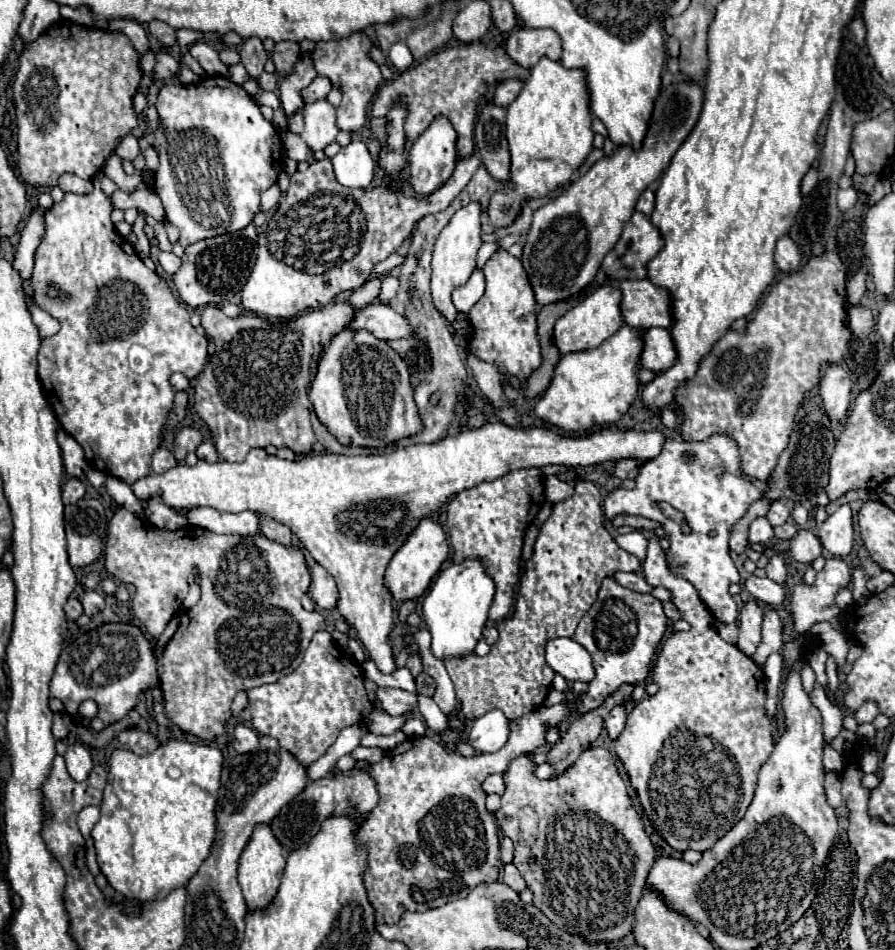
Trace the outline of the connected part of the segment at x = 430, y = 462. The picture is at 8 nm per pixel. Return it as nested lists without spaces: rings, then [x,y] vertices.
[[[486,423],[480,429],[460,431],[456,435],[450,435],[430,445],[410,445],[386,455],[350,457],[350,455],[314,453],[314,455],[298,457],[296,461],[284,461],[284,459],[278,459],[276,455],[268,455],[264,449],[254,449],[248,453],[248,457],[242,463],[198,461],[194,467],[184,463],[160,475],[148,473],[140,477],[138,481],[134,481],[130,489],[142,501],[148,501],[160,493],[162,501],[180,513],[186,513],[196,507],[214,507],[218,511],[228,511],[228,513],[242,513],[250,509],[256,513],[264,513],[272,517],[274,521],[290,527],[290,531],[298,537],[300,545],[314,557],[314,561],[322,565],[324,569],[328,569],[332,577],[336,579],[338,595],[340,595],[336,609],[350,625],[354,625],[354,631],[360,643],[366,647],[368,657],[378,665],[382,673],[392,673],[396,667],[394,667],[394,655],[388,643],[388,633],[394,625],[394,619],[392,619],[392,597],[384,583],[384,569],[388,561],[392,559],[394,551],[402,547],[402,543],[408,539],[410,531],[418,525],[422,517],[430,517],[434,511],[438,511],[440,505],[448,501],[448,497],[464,489],[472,489],[482,481],[494,481],[498,477],[504,477],[506,473],[516,469],[544,467],[550,463],[586,467],[586,465],[598,465],[604,461],[618,461],[618,459],[648,461],[660,455],[664,441],[666,437],[658,429],[634,431],[634,429],[622,429],[618,425],[612,425],[586,437],[564,437],[548,427],[524,429],[524,427],[510,427],[504,423]]]

